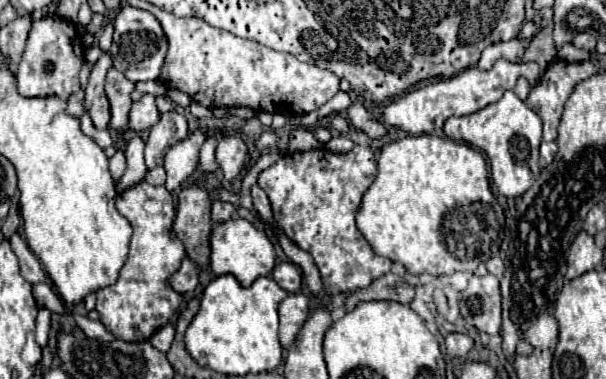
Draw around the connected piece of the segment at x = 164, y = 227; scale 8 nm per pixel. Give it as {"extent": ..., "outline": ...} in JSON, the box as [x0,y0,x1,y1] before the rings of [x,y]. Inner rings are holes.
{"extent":[96,180,186,342],"outline":[[[142,180],[140,184],[118,194],[116,208],[130,222],[134,234],[130,240],[128,260],[124,262],[118,280],[112,286],[100,288],[96,292],[96,310],[100,314],[100,322],[108,332],[114,334],[116,340],[144,342],[158,328],[170,324],[176,312],[182,308],[184,296],[178,294],[168,280],[180,268],[186,248],[172,232],[174,204],[170,192],[164,186],[152,186]]]}

